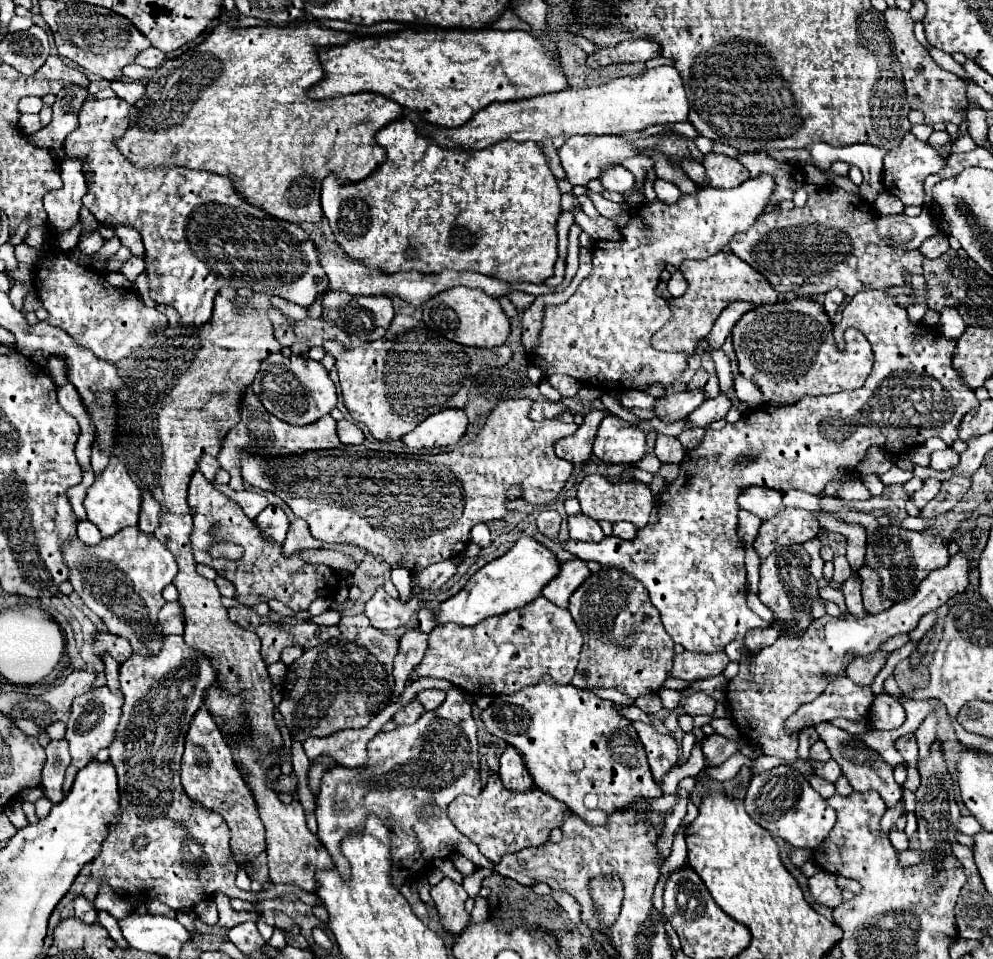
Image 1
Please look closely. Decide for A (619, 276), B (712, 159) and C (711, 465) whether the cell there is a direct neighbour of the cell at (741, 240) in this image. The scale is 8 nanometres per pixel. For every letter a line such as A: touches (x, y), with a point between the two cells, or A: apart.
A: touches (745, 229)
B: apart
C: touches (872, 289)

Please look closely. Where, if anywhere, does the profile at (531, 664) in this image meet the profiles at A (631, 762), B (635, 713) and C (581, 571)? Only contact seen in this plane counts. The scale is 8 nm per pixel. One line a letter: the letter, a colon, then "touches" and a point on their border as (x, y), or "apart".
A: touches (532, 685)
B: apart
C: touches (553, 602)

